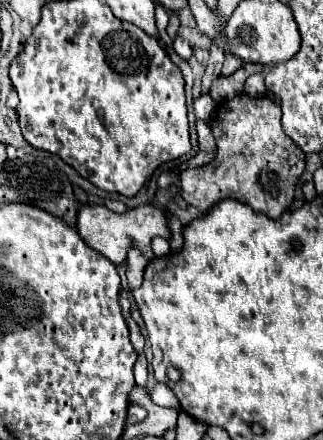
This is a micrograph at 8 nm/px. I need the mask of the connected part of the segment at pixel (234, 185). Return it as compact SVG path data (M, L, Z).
M239 94L217 106L211 132L217 142L217 156L211 164L181 172L181 196L199 212L225 198L239 200L255 212L279 218L295 200L295 186L305 170L303 150L285 136L281 128L281 106L267 98Z

